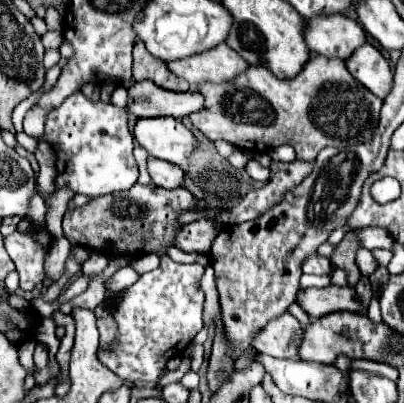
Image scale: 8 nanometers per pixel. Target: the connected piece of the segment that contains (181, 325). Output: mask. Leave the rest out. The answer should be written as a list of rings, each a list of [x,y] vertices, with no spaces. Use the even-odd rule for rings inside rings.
[[[162,255],[158,269],[142,273],[132,287],[124,289],[116,301],[108,303],[118,323],[118,335],[108,349],[98,349],[98,359],[126,381],[156,385],[166,371],[170,355],[182,355],[196,333],[204,327],[202,275],[204,267],[200,263],[184,265]]]

